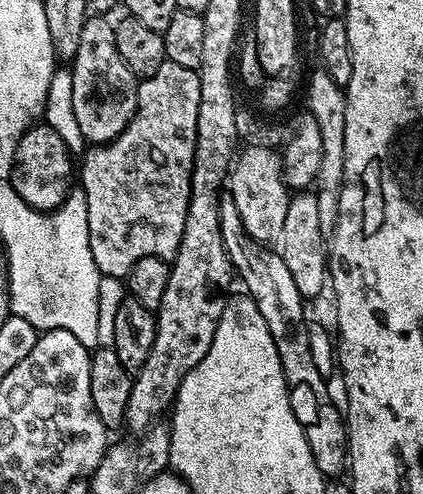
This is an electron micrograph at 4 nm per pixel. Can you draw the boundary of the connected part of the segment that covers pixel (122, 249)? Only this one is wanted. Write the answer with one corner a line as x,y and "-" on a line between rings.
164,59
162,66
154,70
154,74
143,77
139,81
136,90
136,112
130,118
126,130
118,134
108,144
97,144
89,147
84,161
78,164
78,188
86,194
86,226
90,230
90,254
94,254
94,262
98,266
101,277
120,276
127,277
128,272
138,262
138,258
162,258
173,261
178,254
178,246
182,242
182,234
186,230
186,214
190,206
190,186
192,185
192,167
194,166
194,154
196,153
196,131
198,130
198,100
202,98
200,89
200,73
195,68
178,66
178,62
170,62

